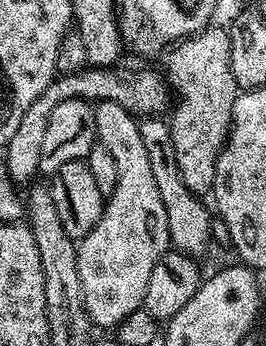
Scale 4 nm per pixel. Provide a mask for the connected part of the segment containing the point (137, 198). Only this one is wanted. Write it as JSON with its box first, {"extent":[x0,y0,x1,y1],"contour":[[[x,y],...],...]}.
{"extent":[77,102,171,328],"contour":[[[97,102],[93,115],[97,142],[111,152],[119,176],[115,192],[107,195],[105,210],[95,228],[77,242],[79,288],[83,290],[83,304],[90,323],[94,327],[115,328],[131,316],[131,312],[144,307],[151,268],[159,264],[171,243],[167,212],[155,185],[143,136],[139,136],[138,119],[114,102]]]}

